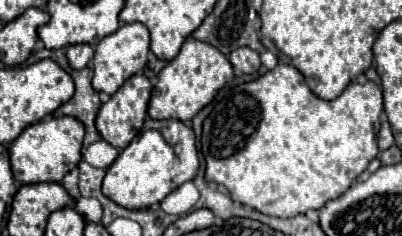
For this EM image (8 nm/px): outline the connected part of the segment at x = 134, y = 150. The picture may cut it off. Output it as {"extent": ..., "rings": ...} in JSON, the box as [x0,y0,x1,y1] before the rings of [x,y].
{"extent":[103,118,199,210],"rings":[[[147,118],[133,142],[121,150],[119,158],[107,168],[103,180],[103,194],[127,210],[143,210],[159,204],[179,184],[193,180],[199,170],[199,154],[195,134],[179,120]]]}

